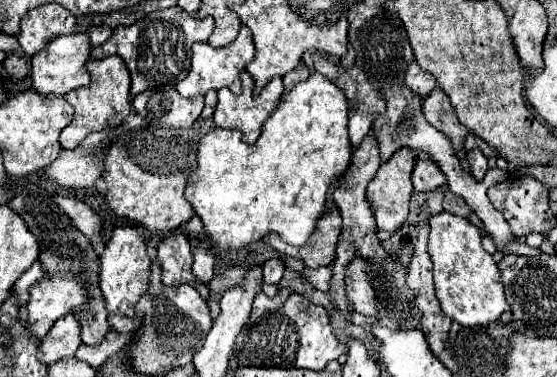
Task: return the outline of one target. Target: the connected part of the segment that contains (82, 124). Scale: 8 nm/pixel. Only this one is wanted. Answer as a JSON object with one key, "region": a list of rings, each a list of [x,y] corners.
{"region":[[[107,56],[103,60],[87,60],[85,68],[91,74],[91,84],[85,88],[77,88],[65,96],[65,100],[75,108],[75,116],[73,122],[61,132],[59,142],[63,148],[77,148],[87,134],[119,126],[131,112],[131,94],[129,94],[131,78],[121,58]]]}

